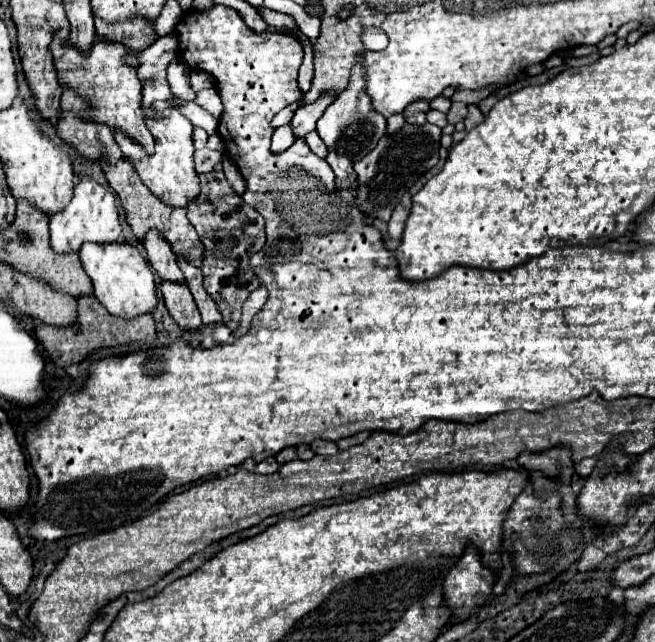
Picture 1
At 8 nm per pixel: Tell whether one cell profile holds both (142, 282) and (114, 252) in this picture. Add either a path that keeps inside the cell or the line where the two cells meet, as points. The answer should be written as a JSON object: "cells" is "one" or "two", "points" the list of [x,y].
{"cells":"one","points":[[112,271]]}

